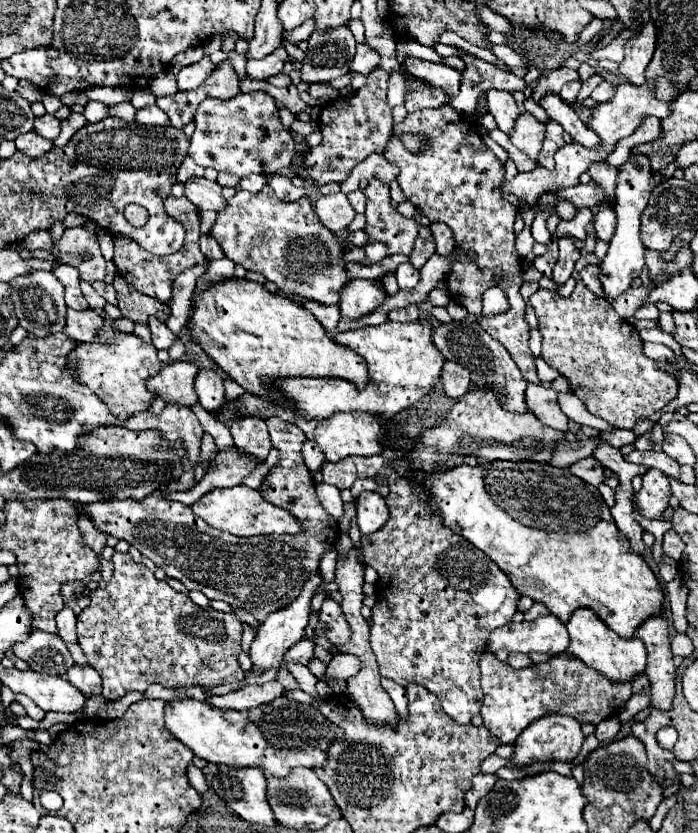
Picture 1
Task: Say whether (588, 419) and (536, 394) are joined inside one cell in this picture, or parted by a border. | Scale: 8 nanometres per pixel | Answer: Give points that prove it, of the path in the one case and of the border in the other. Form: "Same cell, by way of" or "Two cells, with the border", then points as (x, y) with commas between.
Two cells, with the border (559, 393), (559, 407), (561, 408), (561, 411), (569, 418), (570, 421)

